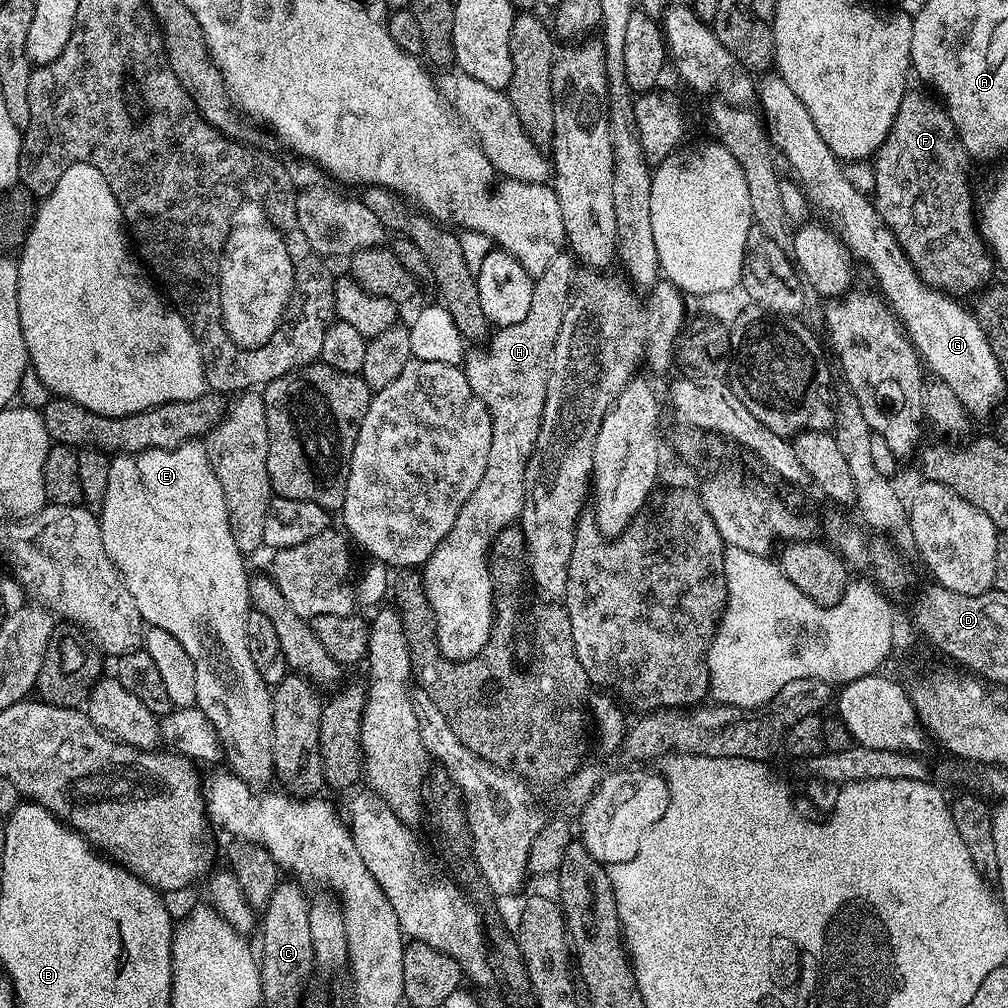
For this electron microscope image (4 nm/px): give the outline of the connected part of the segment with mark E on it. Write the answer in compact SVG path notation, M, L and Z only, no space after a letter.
M189 442L180 444L176 448L151 448L145 452L135 454L116 454L111 457L109 466L109 481L106 487L105 500L99 504L98 519L102 530L102 546L106 546L106 554L114 562L114 566L120 572L120 579L134 594L134 602L138 602L138 610L142 614L145 625L161 628L168 634L174 634L190 658L194 662L196 671L196 702L195 707L210 718L214 730L220 739L221 749L226 753L231 771L241 776L247 784L260 786L274 776L276 762L274 760L274 706L272 705L273 689L263 672L254 662L250 654L250 642L248 641L248 613L250 601L248 599L248 577L249 569L244 569L245 553L238 550L234 542L234 534L230 530L230 518L226 506L226 494L222 494L222 482L218 482L218 474L210 466L207 447L200 442Z

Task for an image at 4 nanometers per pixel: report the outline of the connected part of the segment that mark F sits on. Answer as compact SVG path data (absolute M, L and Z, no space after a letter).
M920 90L905 91L902 102L898 106L898 114L894 114L894 122L890 126L886 138L880 144L880 149L871 157L870 163L872 173L874 174L874 186L872 187L870 196L874 201L876 213L880 215L880 220L894 234L898 246L906 254L908 261L915 266L917 276L922 277L925 284L928 284L931 288L938 288L941 292L946 292L953 298L965 298L964 296L968 295L971 297L973 294L979 293L981 290L989 287L991 280L988 279L992 276L992 268L994 272L994 257L988 245L984 243L983 236L980 234L977 205L975 203L972 205L972 184L968 181L968 163L970 163L970 157L960 140L960 135L956 133L954 122L948 116L943 103L937 102L931 95L929 95L930 97L923 96L921 92Z

